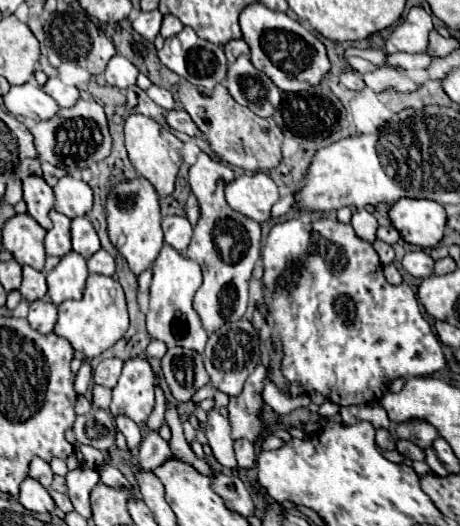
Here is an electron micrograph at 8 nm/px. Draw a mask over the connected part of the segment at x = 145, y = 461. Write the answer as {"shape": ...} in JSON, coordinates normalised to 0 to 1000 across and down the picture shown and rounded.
{"shape":[[[317,819],[309,842],[304,842],[304,857],[296,865],[296,880],[309,892],[339,892],[348,880],[365,876],[374,869],[374,857],[365,850],[365,842],[348,831],[343,819]]]}

